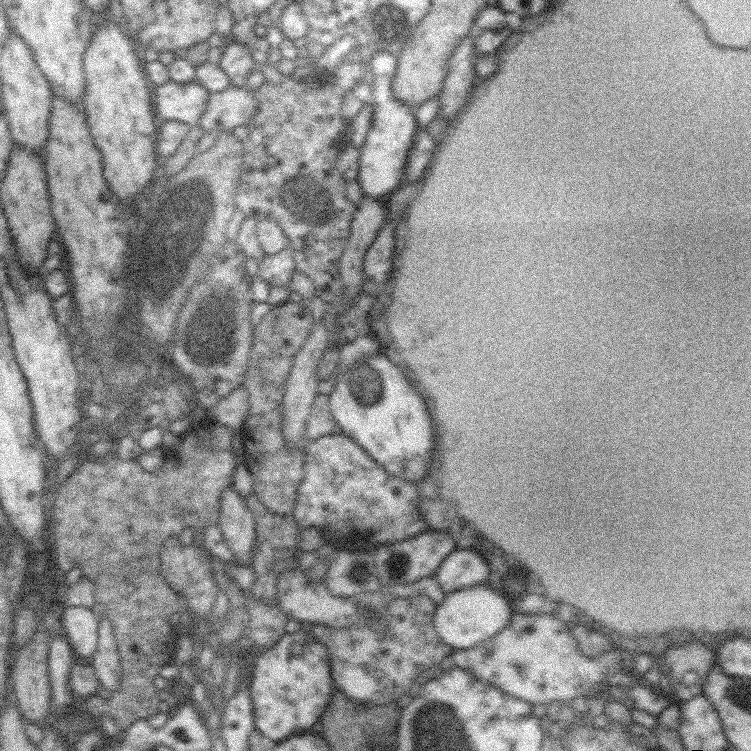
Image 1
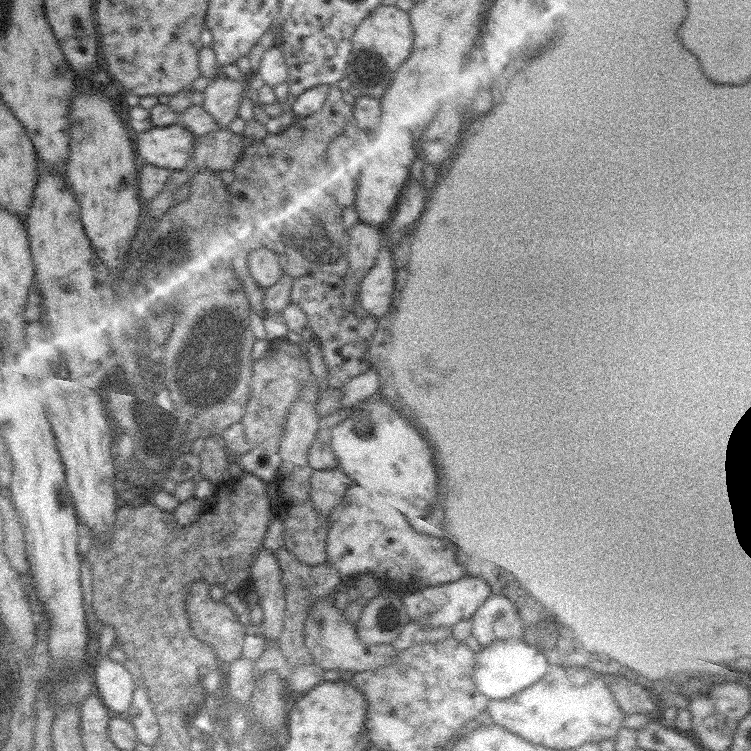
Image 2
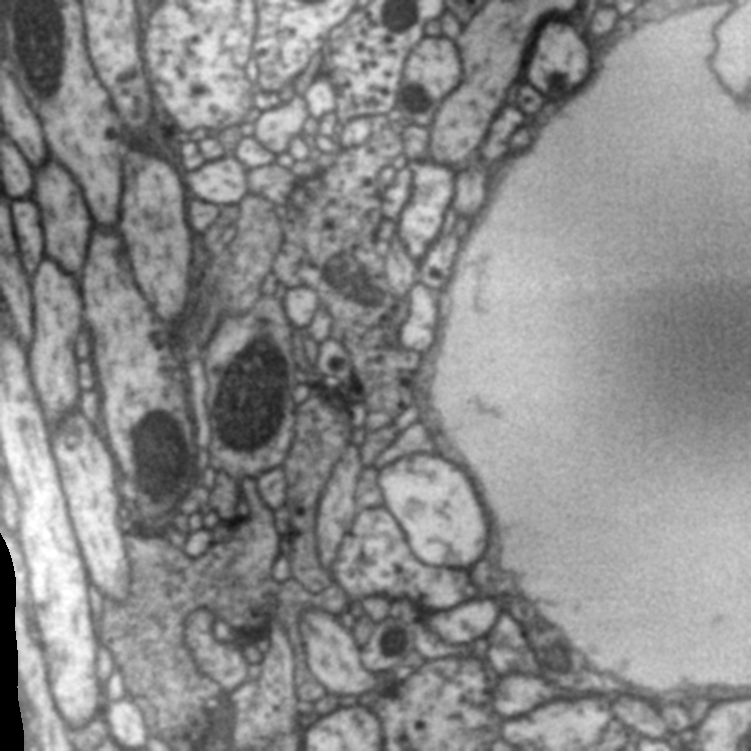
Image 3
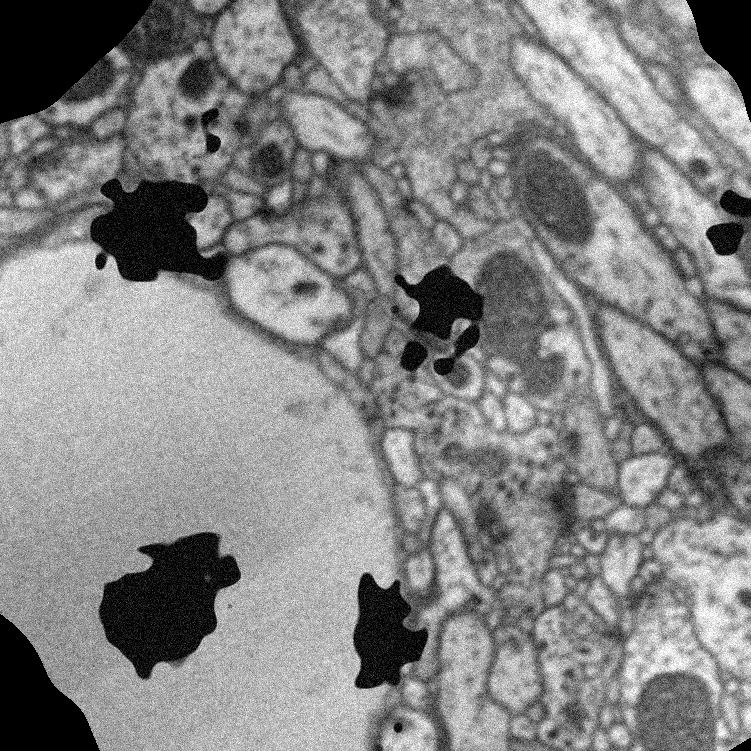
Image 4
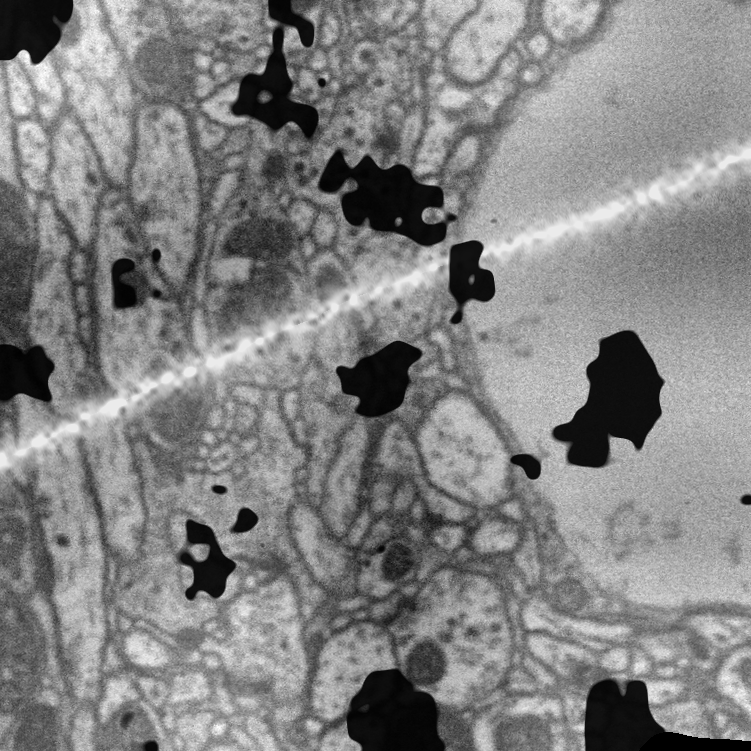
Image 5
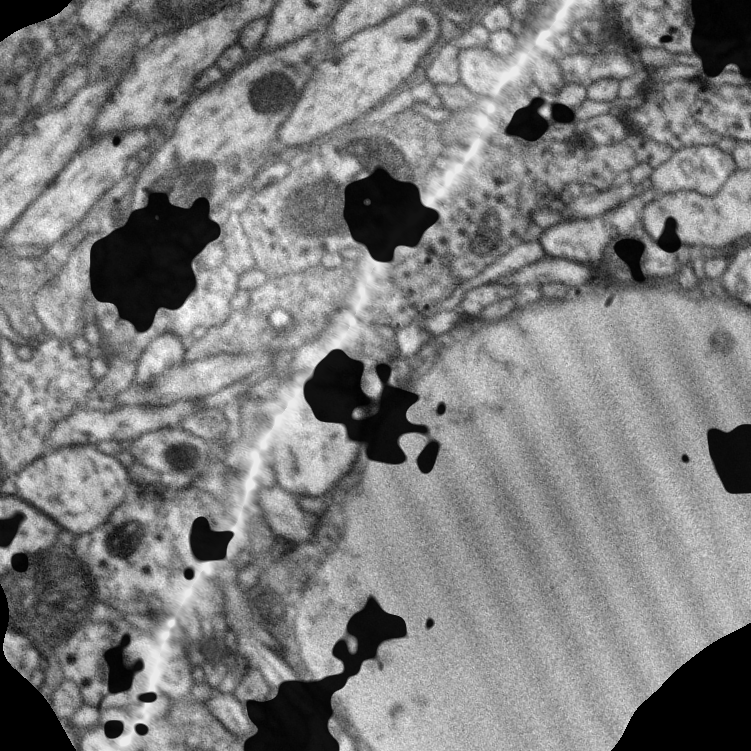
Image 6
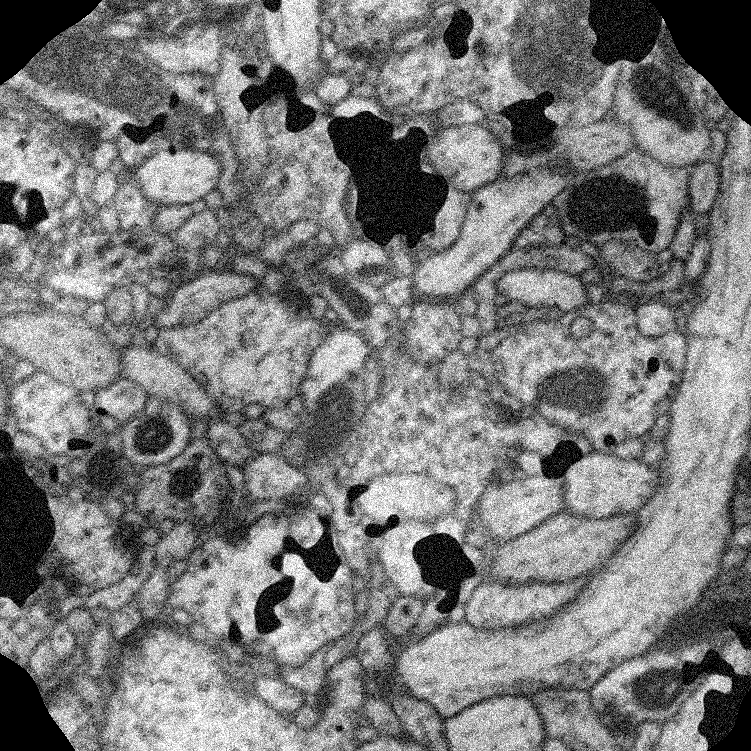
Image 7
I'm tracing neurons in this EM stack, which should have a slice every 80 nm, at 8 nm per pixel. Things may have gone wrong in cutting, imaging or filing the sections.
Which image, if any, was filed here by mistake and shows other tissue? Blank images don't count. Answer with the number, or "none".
7

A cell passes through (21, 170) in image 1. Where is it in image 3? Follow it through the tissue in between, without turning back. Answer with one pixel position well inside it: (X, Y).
(59, 305)

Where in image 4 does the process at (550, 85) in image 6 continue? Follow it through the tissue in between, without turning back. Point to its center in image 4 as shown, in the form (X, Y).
(622, 519)

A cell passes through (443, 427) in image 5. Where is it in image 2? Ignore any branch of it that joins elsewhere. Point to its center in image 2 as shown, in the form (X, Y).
(391, 462)

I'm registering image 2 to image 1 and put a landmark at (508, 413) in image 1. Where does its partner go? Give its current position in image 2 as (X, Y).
(504, 448)

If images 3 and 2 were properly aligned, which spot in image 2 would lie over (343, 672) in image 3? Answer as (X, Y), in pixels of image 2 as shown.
(332, 645)

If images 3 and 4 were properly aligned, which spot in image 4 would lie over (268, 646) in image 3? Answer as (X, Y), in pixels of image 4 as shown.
(372, 96)

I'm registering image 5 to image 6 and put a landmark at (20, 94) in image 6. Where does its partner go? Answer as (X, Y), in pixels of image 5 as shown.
(3, 481)

